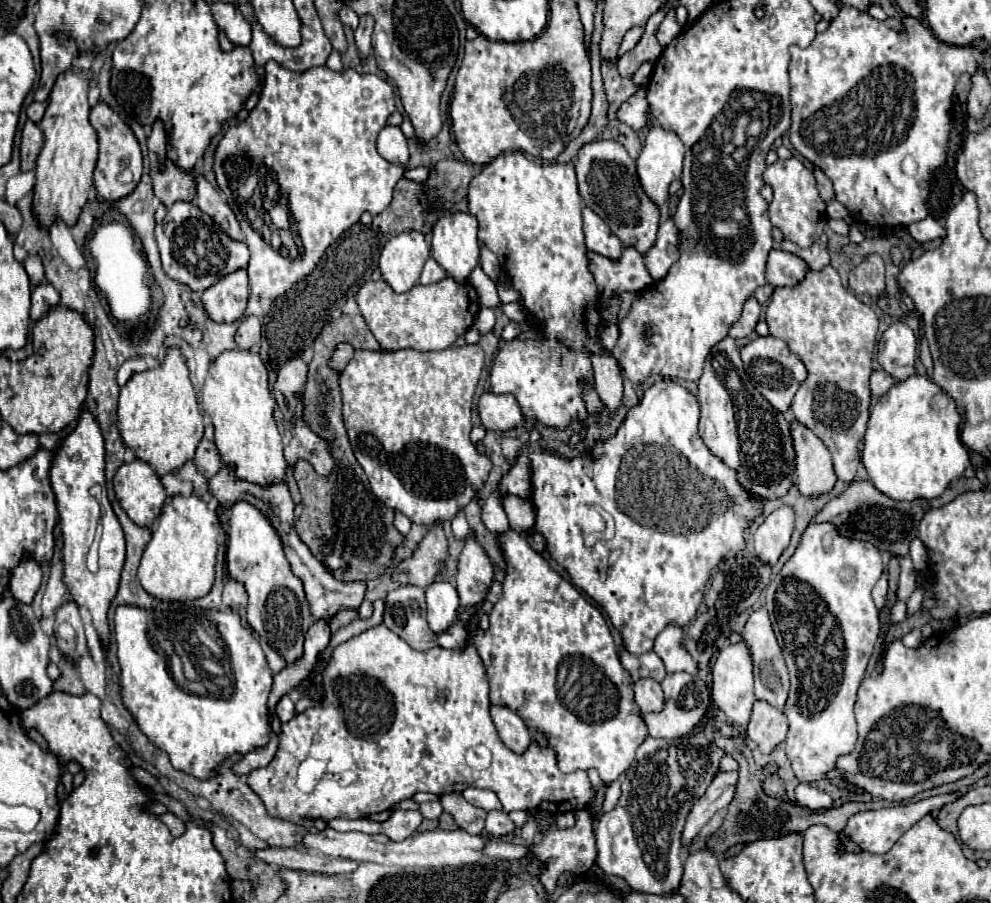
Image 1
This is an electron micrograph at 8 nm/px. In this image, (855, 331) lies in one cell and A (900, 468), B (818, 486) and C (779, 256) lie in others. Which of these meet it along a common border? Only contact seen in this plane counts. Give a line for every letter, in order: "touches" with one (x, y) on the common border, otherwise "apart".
A: touches (864, 434)
B: touches (821, 440)
C: touches (795, 285)

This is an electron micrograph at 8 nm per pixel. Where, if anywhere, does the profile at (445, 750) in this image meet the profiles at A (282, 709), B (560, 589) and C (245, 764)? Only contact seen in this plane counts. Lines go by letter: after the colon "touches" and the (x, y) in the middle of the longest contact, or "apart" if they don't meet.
A: touches (289, 719)
B: touches (485, 670)
C: touches (270, 760)

